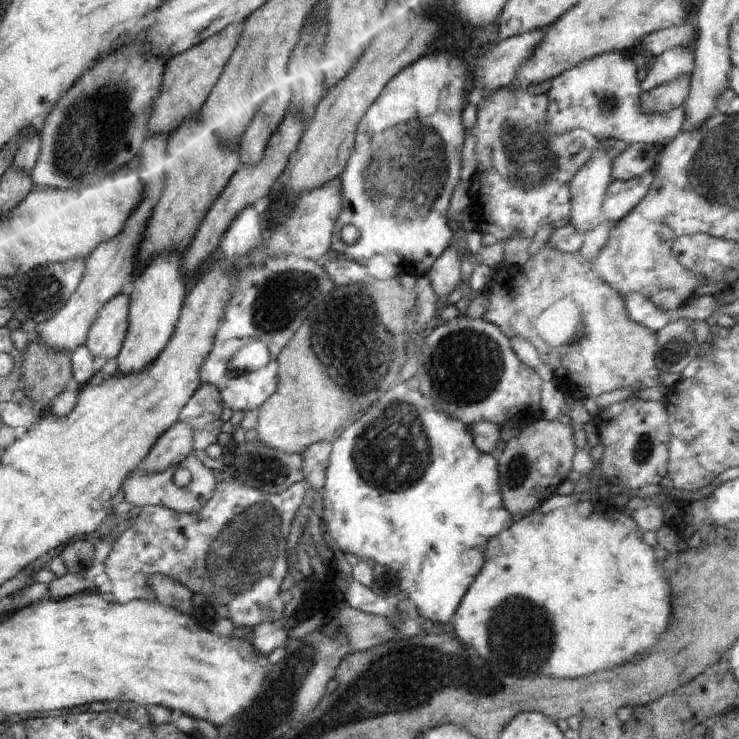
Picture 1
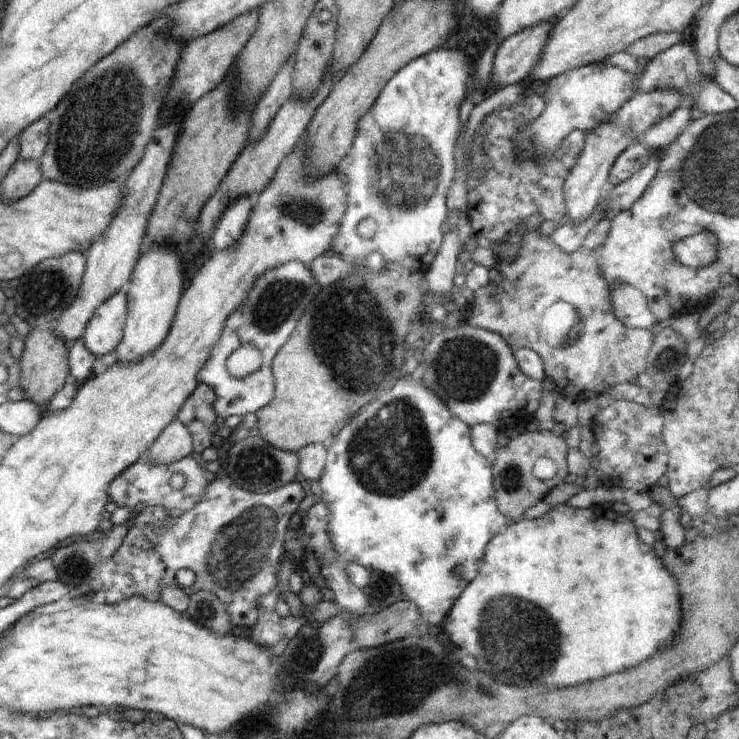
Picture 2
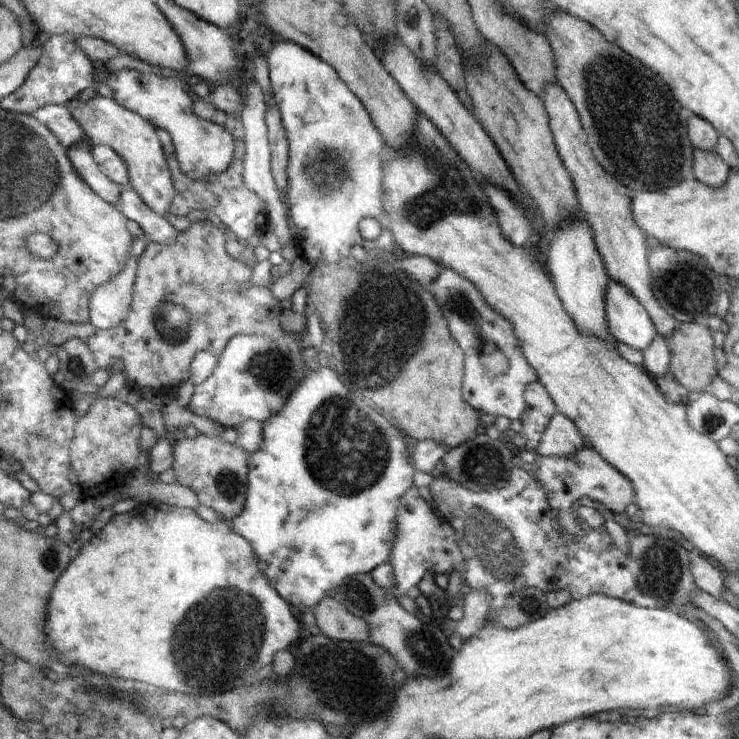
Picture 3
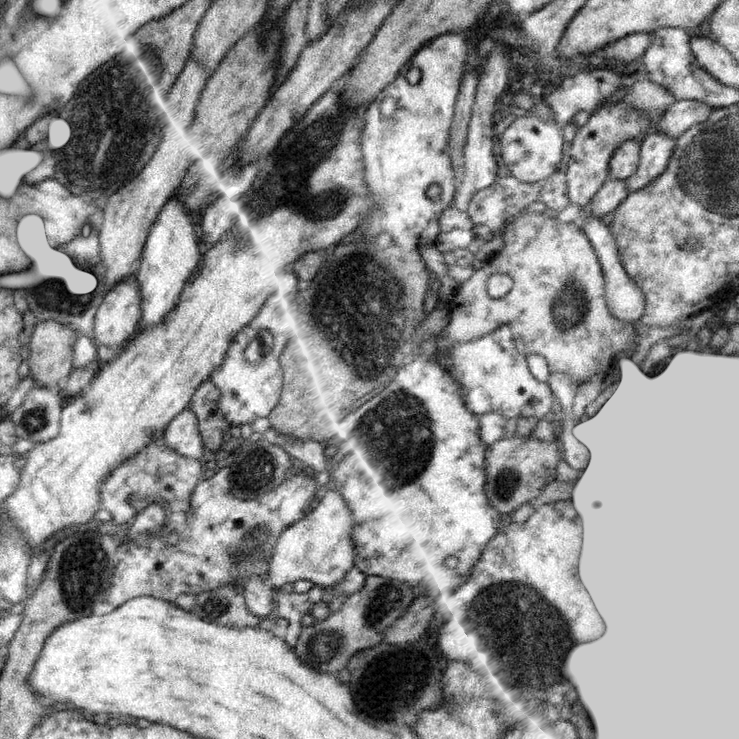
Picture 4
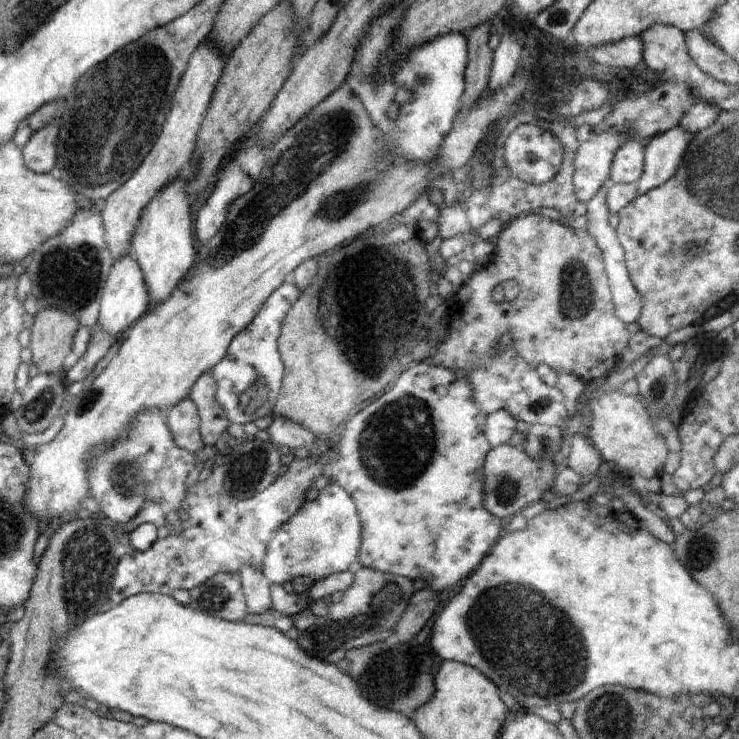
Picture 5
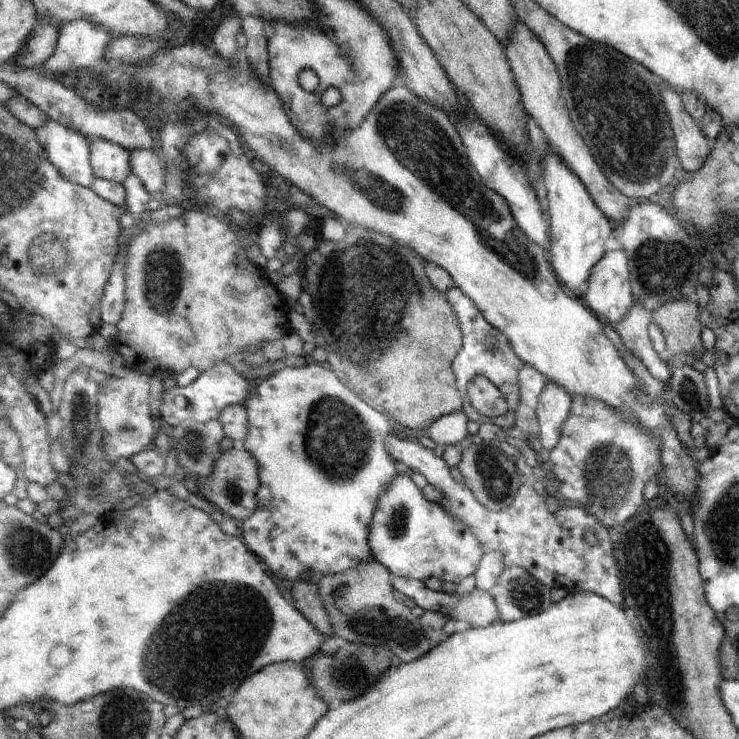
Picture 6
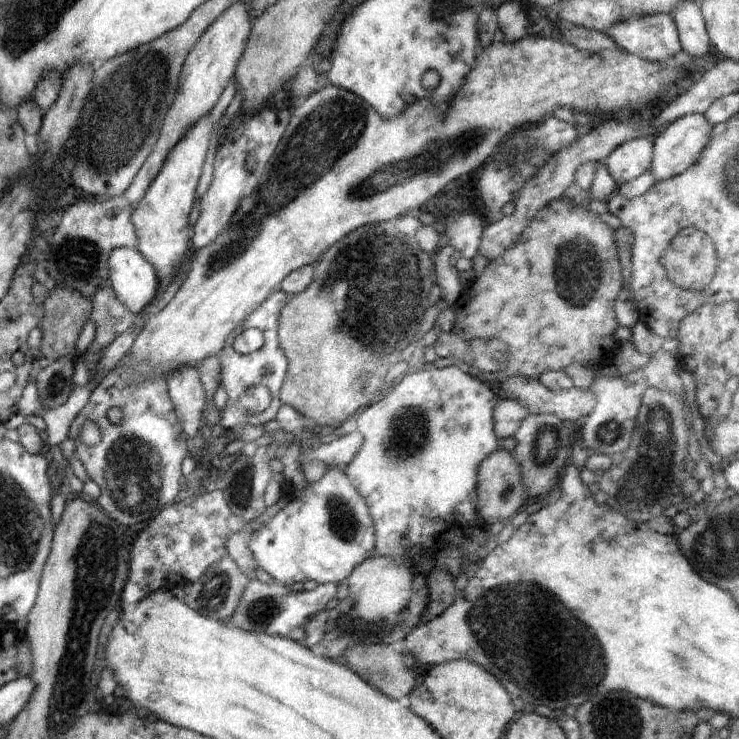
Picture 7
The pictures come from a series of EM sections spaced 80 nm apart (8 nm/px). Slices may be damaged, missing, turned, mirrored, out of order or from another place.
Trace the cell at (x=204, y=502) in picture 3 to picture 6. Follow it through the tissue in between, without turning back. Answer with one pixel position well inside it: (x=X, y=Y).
(x=231, y=488)

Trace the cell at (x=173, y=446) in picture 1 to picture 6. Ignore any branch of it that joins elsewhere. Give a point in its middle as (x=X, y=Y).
(x=553, y=404)

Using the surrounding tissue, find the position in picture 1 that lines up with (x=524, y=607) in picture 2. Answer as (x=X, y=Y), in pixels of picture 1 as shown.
(x=529, y=604)

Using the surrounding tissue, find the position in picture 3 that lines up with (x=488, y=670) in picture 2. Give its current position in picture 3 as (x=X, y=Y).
(x=250, y=670)

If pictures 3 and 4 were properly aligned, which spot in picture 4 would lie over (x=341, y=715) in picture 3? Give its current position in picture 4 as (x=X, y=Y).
(x=400, y=719)

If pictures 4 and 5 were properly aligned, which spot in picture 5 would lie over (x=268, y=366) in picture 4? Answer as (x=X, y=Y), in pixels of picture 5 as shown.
(x=265, y=362)

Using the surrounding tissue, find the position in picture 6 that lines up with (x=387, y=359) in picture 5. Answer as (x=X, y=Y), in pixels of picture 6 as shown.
(x=351, y=359)

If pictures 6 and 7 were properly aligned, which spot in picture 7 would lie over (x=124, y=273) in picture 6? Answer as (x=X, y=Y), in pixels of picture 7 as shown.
(x=614, y=273)

